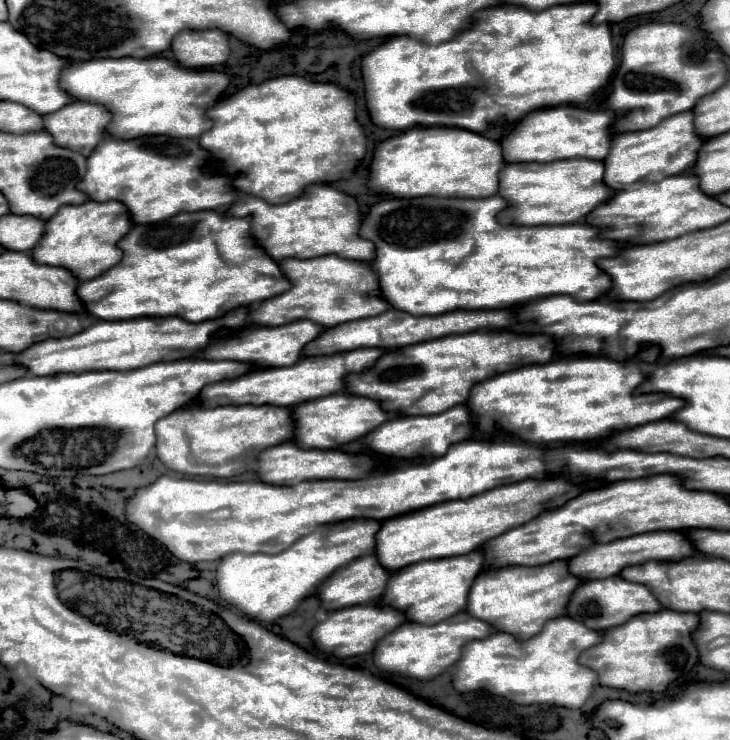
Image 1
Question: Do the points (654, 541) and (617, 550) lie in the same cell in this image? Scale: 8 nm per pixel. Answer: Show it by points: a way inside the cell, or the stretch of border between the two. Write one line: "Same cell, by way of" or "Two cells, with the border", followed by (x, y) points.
Same cell, by way of (635, 545)

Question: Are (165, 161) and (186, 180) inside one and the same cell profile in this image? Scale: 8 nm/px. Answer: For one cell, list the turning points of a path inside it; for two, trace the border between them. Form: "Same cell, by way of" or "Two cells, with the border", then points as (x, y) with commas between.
Same cell, by way of (162, 171)

